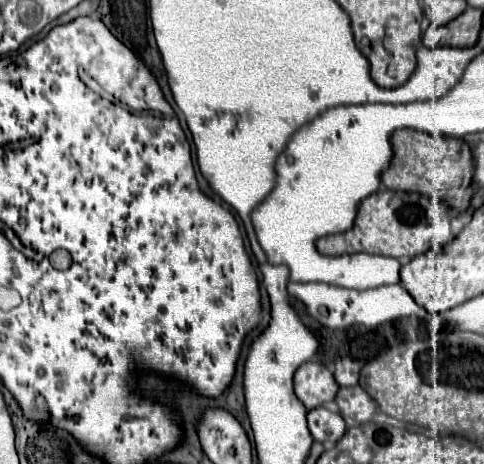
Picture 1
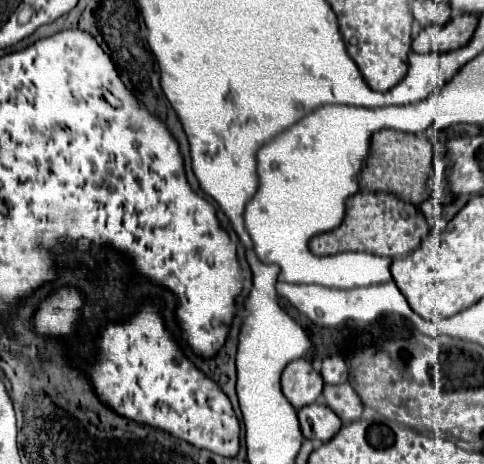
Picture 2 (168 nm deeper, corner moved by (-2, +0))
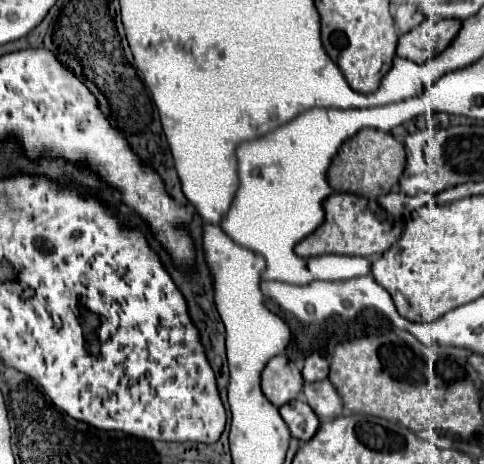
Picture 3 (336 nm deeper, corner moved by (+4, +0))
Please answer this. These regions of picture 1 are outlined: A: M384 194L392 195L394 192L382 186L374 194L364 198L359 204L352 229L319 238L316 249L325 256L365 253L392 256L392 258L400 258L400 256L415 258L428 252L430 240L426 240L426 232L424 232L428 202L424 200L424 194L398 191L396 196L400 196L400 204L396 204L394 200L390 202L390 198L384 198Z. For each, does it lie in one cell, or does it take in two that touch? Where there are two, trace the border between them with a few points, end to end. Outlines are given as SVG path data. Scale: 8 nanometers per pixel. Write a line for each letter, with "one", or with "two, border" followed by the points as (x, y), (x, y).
A: one

